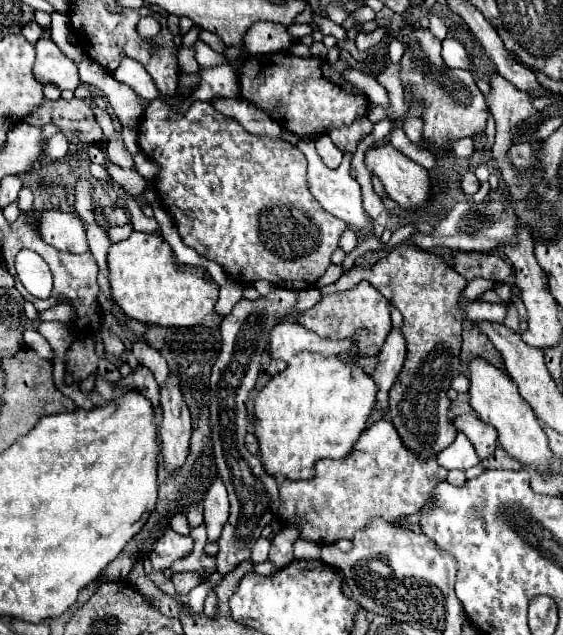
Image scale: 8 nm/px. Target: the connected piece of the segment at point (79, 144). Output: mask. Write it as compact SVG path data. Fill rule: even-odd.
M77 98L67 100L43 100L39 104L39 110L35 114L23 118L25 122L31 122L33 126L45 126L55 124L69 140L69 152L77 154L85 144L97 144L101 140L101 128L91 112L91 108ZM73 132L79 132L79 136L71 136Z

